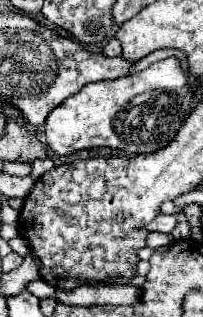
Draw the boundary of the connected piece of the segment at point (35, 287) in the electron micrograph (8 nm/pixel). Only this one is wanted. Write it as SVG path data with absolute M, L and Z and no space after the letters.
M46 280L30 282L30 284L28 284L28 290L30 290L32 294L36 294L38 298L46 298L46 296L52 296L52 298L54 298L54 294L56 294L56 288L50 286L50 284L46 284Z

